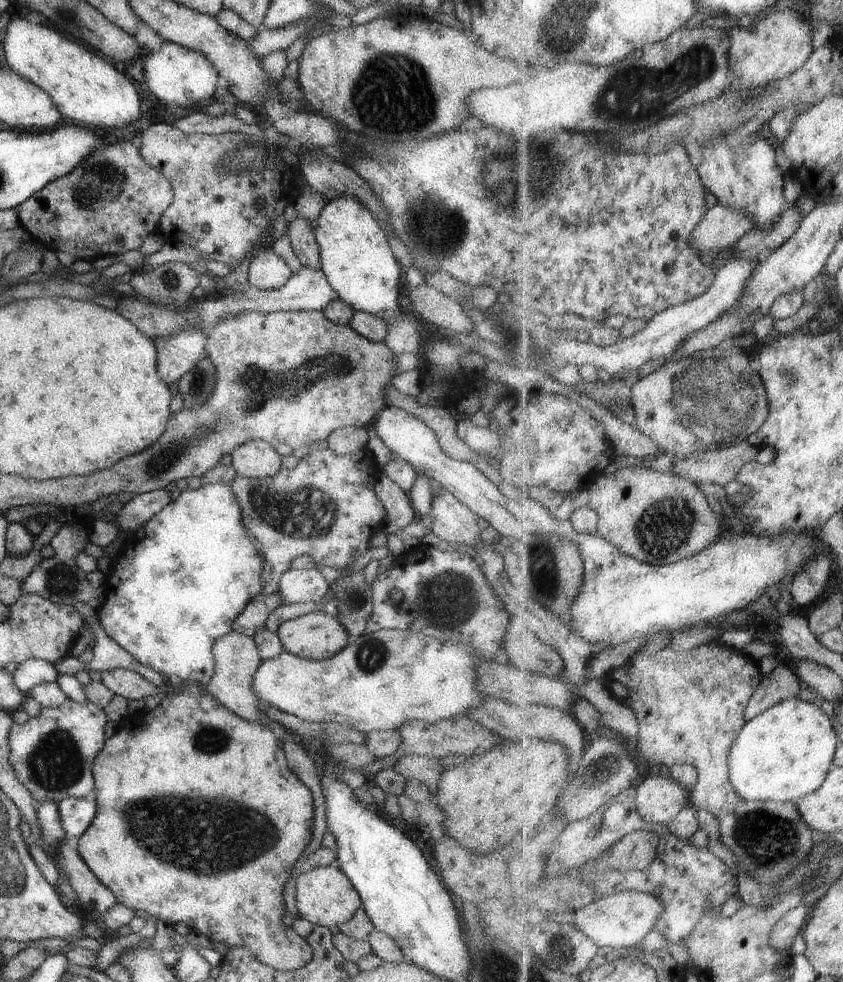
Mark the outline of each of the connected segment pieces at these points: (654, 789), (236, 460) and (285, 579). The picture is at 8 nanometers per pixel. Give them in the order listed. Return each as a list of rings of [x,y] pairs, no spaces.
[[[651,776],[645,778],[641,784],[636,787],[636,805],[638,812],[646,821],[653,824],[668,825],[673,819],[676,819],[680,812],[691,805],[691,793],[682,784],[675,779],[665,776]]]
[[[249,439],[232,448],[231,466],[237,475],[257,479],[274,475],[280,466],[280,455],[268,442]]]
[[[317,567],[311,569],[287,569],[281,573],[276,592],[282,604],[296,602],[317,603],[327,592],[328,584]]]

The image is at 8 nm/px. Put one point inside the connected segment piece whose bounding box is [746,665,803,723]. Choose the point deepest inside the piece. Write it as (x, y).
(781, 683)

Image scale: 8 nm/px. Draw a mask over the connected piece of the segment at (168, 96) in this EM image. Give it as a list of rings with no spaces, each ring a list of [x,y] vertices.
[[[163,41],[158,52],[144,58],[142,66],[149,92],[161,103],[189,106],[203,98],[209,98],[215,90],[216,70],[200,52],[174,42]]]

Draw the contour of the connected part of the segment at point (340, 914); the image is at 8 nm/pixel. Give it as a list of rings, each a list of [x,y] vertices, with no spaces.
[[[330,865],[299,873],[295,878],[294,886],[297,915],[320,927],[329,928],[329,926],[343,924],[353,916],[357,907],[361,906],[360,896],[349,879],[339,869]]]

